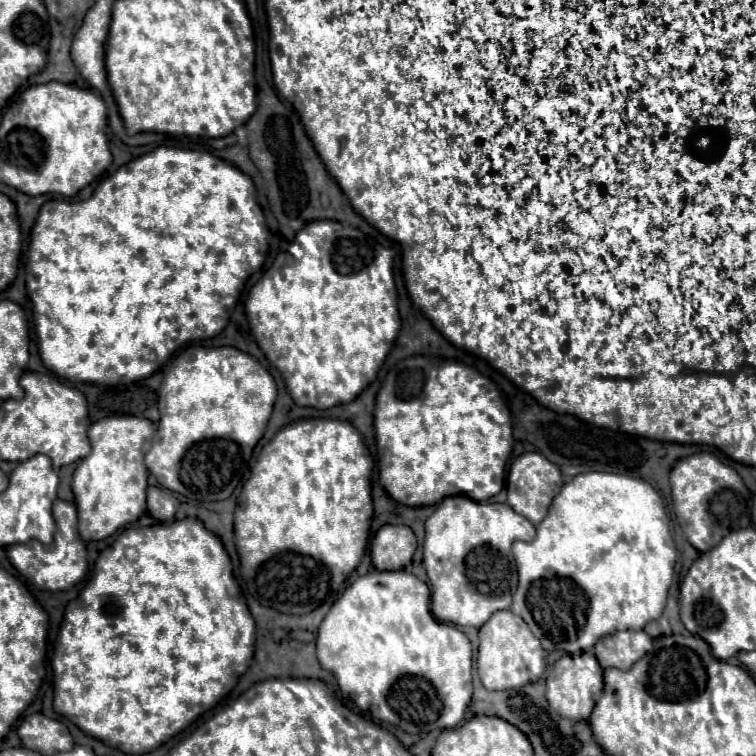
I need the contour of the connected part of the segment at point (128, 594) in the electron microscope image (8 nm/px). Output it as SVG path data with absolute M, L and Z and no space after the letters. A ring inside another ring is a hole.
M185 518L185 520L177 520L177 522L157 522L151 526L147 526L147 528L127 528L127 530L123 530L119 536L117 536L117 540L111 544L111 546L107 546L101 554L99 554L99 558L97 558L97 562L95 562L95 568L93 568L93 576L91 576L91 580L87 582L87 586L83 588L83 592L79 594L79 598L77 600L73 600L73 602L69 602L67 604L67 608L65 608L65 618L63 618L63 624L61 624L61 632L59 632L59 642L57 642L57 646L55 646L55 654L53 654L53 676L57 676L57 682L55 682L55 698L53 698L53 708L55 708L55 712L59 714L59 716L65 716L69 722L73 722L77 728L81 728L85 734L89 734L89 736L93 736L93 738L97 738L97 740L105 740L105 745L115 748L124 754L145 754L147 752L151 752L153 748L157 748L157 746L161 746L165 740L169 740L171 736L175 736L175 734L179 734L181 730L185 730L187 726L191 726L200 716L202 716L207 710L211 710L223 696L227 696L229 692L231 692L231 688L237 684L237 680L239 680L239 676L249 668L249 660L253 658L253 642L255 642L255 620L253 620L253 616L249 614L249 608L247 608L247 604L245 604L245 600L243 600L243 596L239 596L241 592L239 592L239 586L237 586L237 582L235 582L235 578L233 578L233 568L231 568L231 560L229 560L229 554L225 552L225 548L223 548L223 544L221 544L221 538L219 536L215 536L213 532L209 532L205 526L203 526L203 522L199 520L199 518Z

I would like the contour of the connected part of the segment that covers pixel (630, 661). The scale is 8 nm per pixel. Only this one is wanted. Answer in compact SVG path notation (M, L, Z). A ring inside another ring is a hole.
M625 630L601 638L595 644L595 656L601 668L629 670L649 648L653 648L653 640L643 630Z

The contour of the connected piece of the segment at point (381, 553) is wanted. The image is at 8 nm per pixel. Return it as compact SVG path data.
M381 526L371 540L371 560L377 570L403 570L411 564L417 548L415 534L409 526Z

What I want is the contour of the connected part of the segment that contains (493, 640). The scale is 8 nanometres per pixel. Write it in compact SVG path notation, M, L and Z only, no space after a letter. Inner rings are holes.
M511 610L495 612L479 628L477 672L487 690L511 690L529 682L537 682L545 672L545 658L547 652L541 648L539 640L533 636L529 626Z

